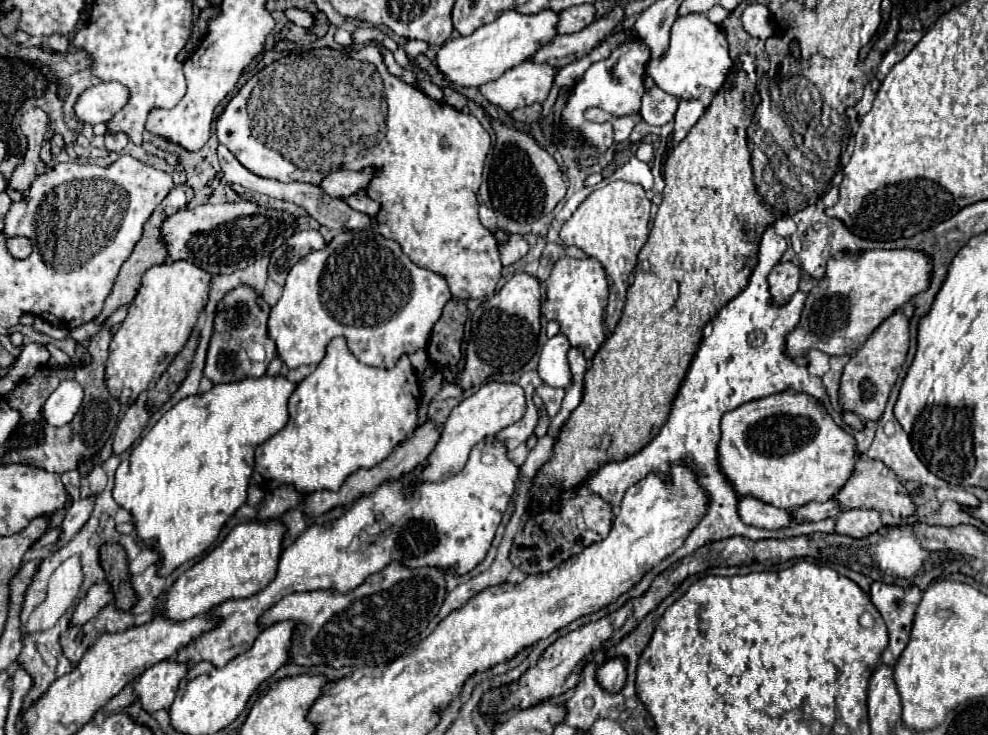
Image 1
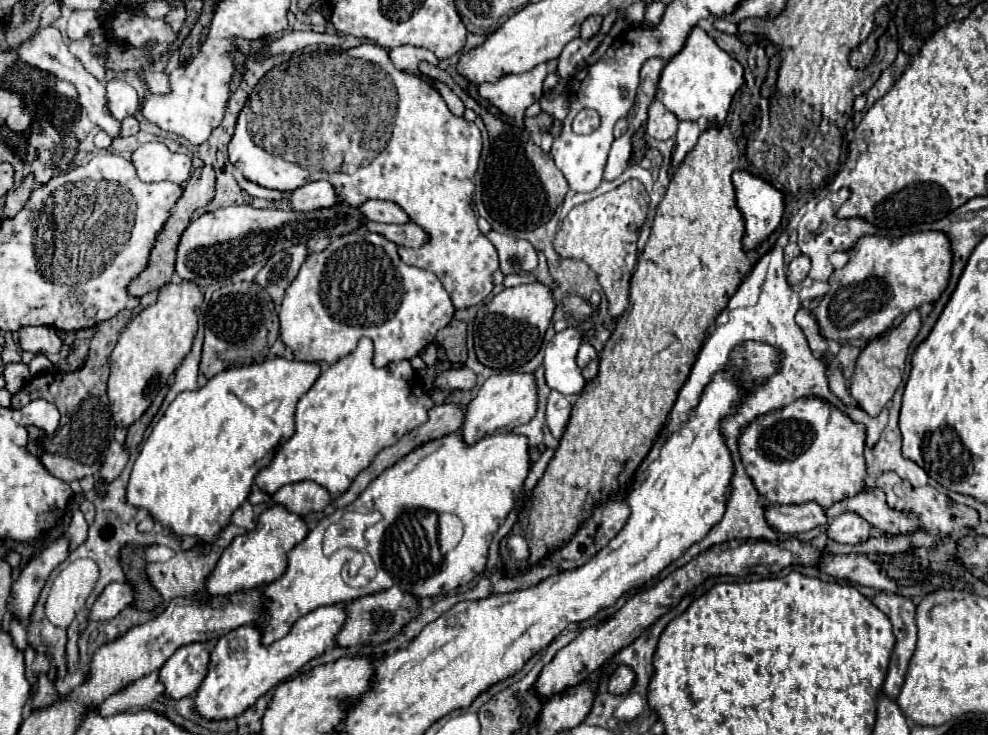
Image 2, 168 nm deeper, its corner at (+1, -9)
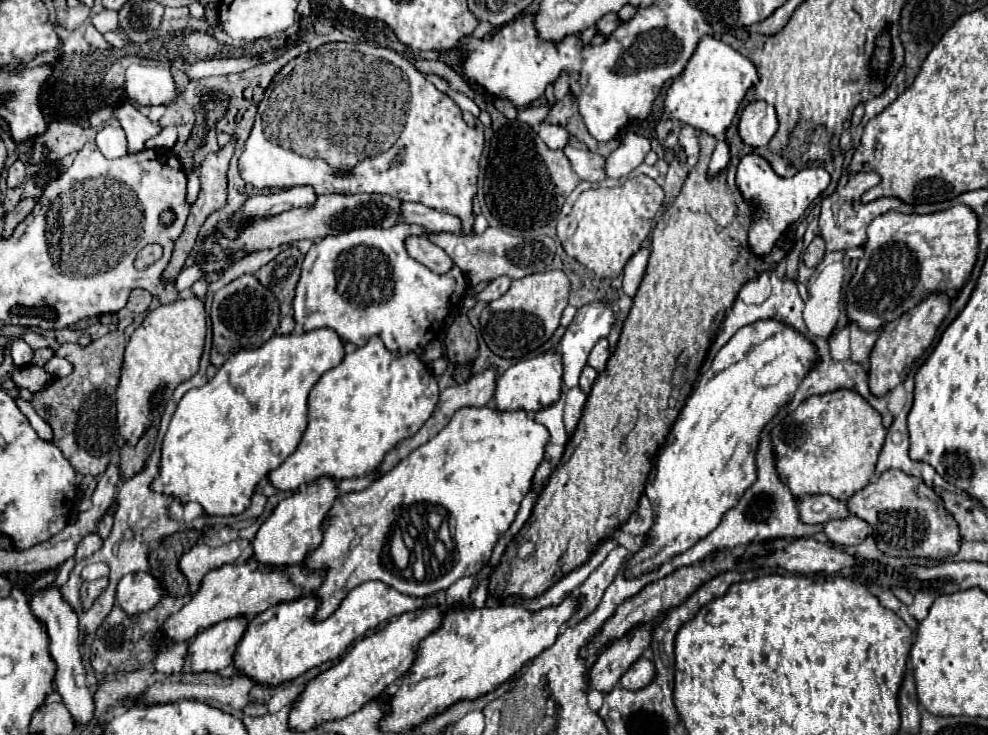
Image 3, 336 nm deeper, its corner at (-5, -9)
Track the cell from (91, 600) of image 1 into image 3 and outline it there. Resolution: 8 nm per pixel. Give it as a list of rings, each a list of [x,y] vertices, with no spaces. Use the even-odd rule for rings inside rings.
[[[148,572],[126,574],[116,588],[116,604],[126,610],[126,614],[134,616],[154,608],[162,594],[160,584]]]

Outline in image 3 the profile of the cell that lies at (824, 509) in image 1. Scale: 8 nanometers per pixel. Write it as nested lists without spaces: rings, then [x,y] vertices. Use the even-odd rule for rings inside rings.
[[[900,470],[884,472],[878,482],[870,482],[864,490],[856,492],[846,506],[854,516],[864,518],[872,526],[874,538],[880,542],[878,550],[888,556],[924,556],[942,560],[954,556],[960,548],[958,524],[944,510],[942,500],[920,478],[908,476]]]

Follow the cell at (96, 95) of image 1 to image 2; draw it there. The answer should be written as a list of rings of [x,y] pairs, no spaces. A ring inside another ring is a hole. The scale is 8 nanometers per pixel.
[[[110,80],[108,90],[108,110],[116,120],[124,120],[136,112],[138,92],[124,80]]]

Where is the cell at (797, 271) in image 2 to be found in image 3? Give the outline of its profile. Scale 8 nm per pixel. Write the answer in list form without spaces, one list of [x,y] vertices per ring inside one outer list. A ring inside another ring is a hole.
[[[816,236],[816,238],[810,242],[810,246],[804,250],[802,260],[804,260],[804,264],[806,264],[808,268],[816,268],[816,266],[822,262],[822,258],[824,258],[824,240]]]

